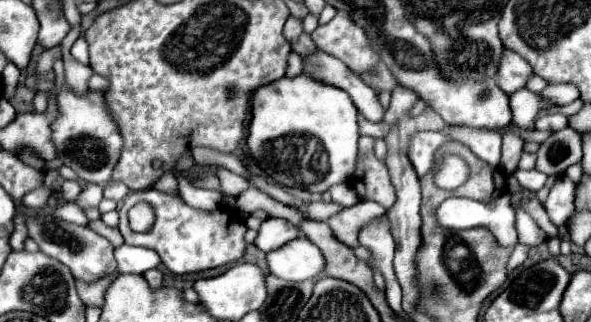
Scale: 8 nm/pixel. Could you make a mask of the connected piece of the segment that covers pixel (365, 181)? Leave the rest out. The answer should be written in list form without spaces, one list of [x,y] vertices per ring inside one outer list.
[[[361,137],[359,139],[359,159],[357,159],[357,171],[351,177],[351,185],[357,189],[359,197],[377,201],[385,209],[389,209],[395,203],[395,187],[391,185],[387,167],[375,159],[373,155],[373,137]]]

